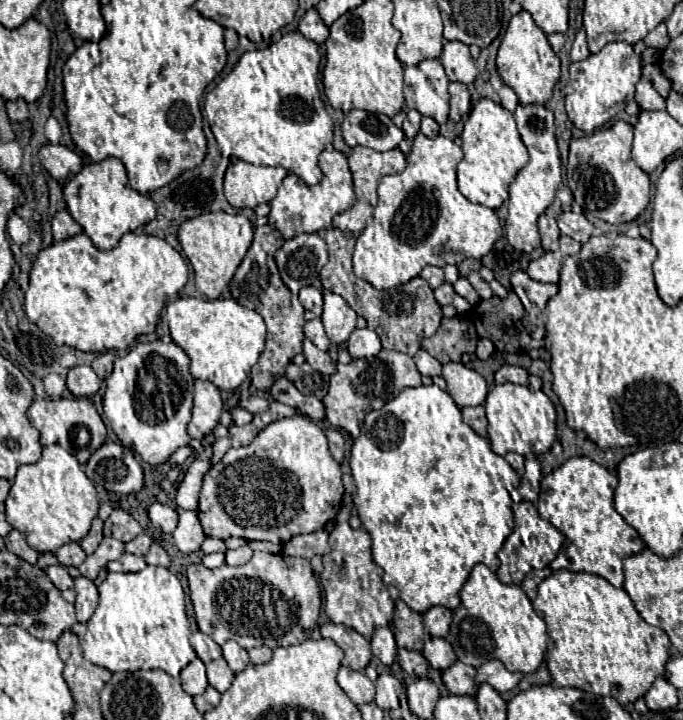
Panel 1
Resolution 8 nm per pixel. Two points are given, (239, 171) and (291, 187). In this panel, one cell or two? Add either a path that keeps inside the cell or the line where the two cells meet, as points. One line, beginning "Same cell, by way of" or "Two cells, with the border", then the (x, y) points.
Two cells, with the border (269, 204), (277, 196), (279, 187), (281, 186), (283, 179), (288, 175), (288, 172)

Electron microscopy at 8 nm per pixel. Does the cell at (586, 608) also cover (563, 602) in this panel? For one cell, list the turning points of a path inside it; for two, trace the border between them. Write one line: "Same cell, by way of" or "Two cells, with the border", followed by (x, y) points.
Same cell, by way of (577, 613)

